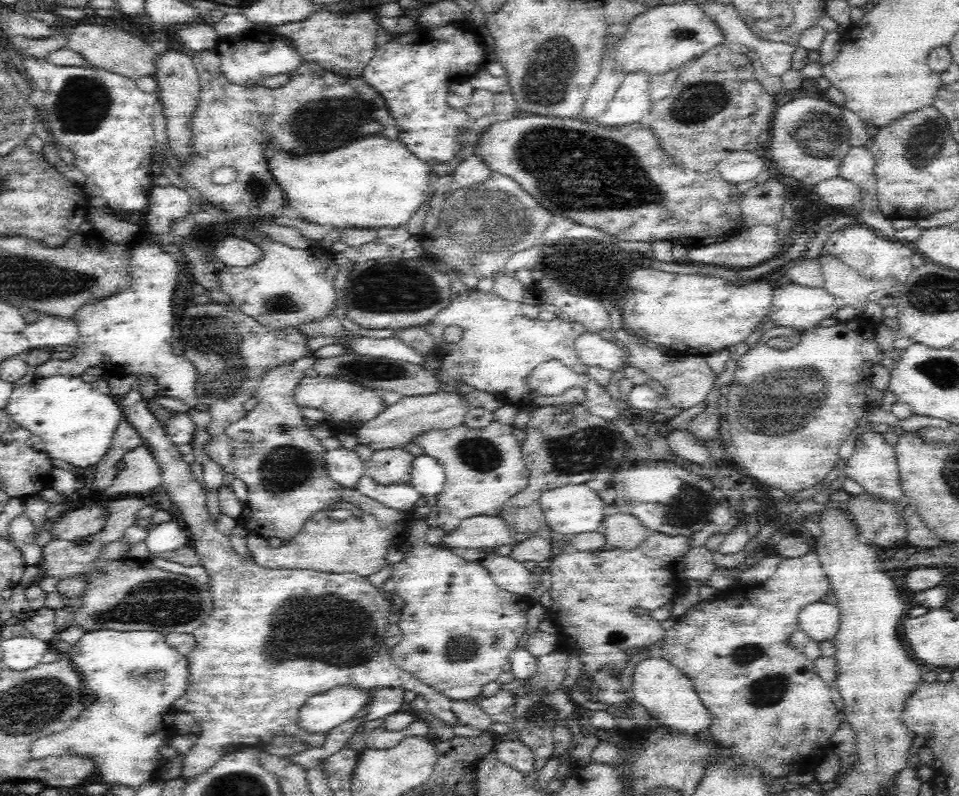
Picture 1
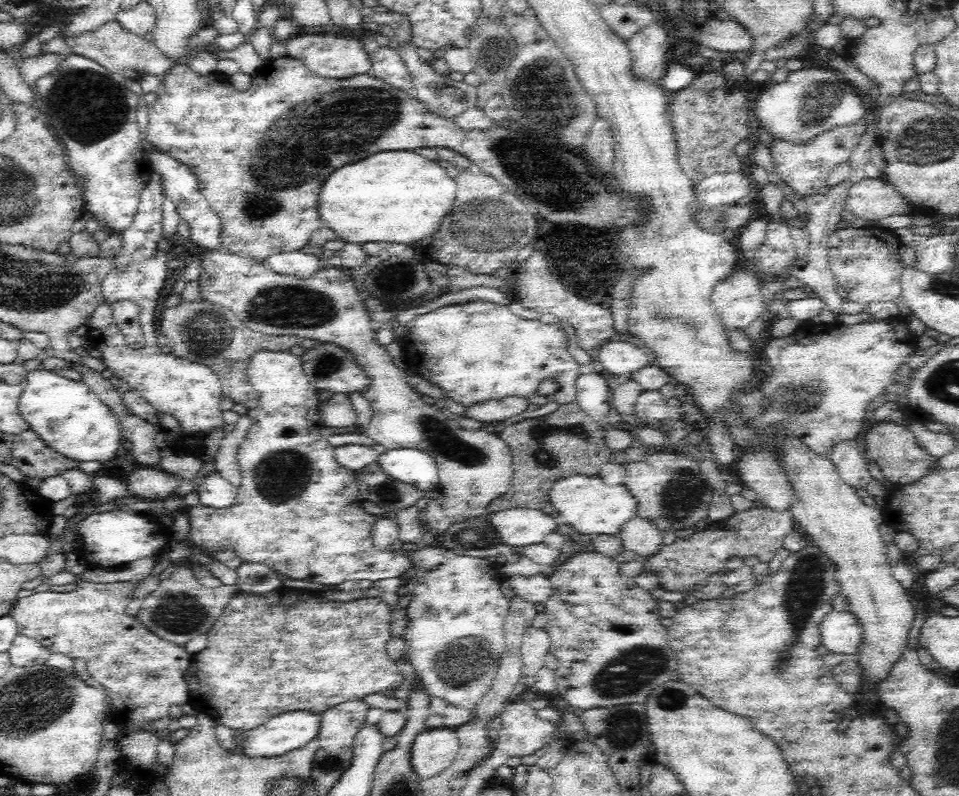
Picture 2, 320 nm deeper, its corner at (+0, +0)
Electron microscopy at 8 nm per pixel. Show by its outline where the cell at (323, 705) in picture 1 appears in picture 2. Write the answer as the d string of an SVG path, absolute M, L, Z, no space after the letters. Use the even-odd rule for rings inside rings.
M296 710L276 715L262 726L252 730L244 730L238 737L237 751L248 758L261 758L270 762L275 757L282 756L291 750L304 747L304 744L314 738L320 726L320 714L314 714L310 710Z

